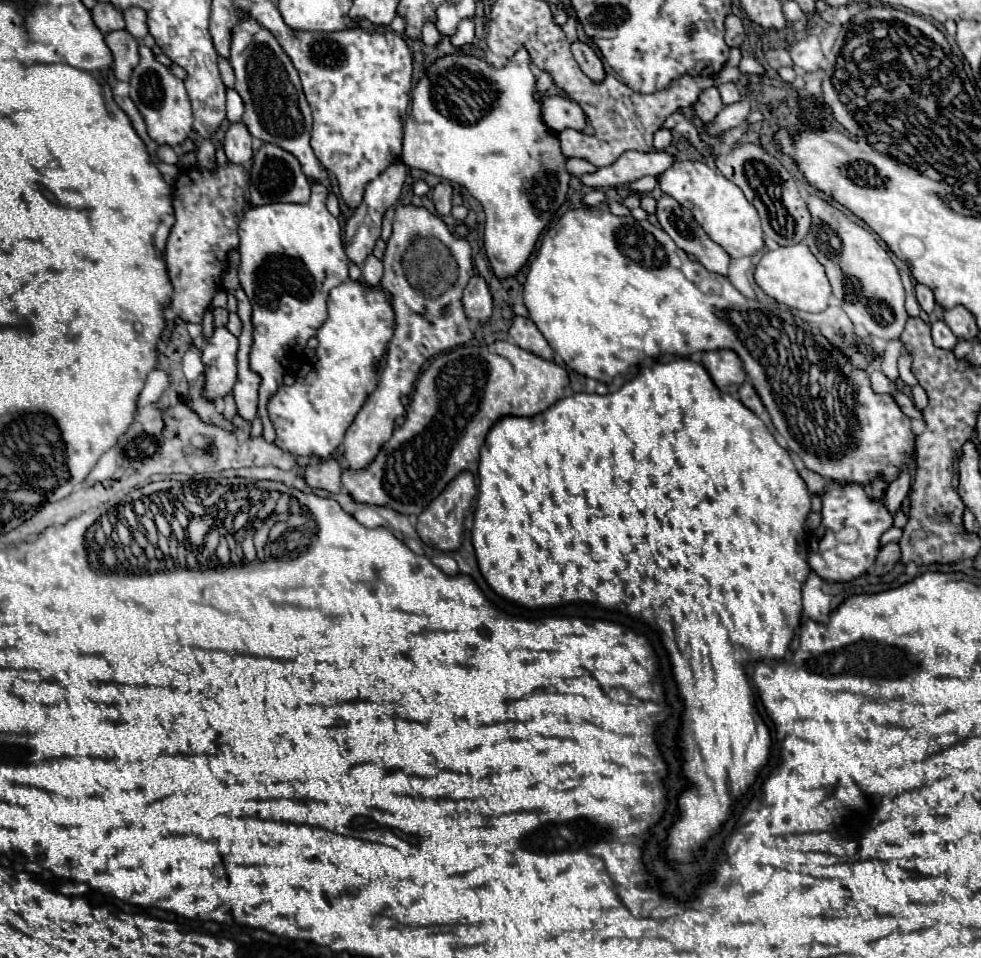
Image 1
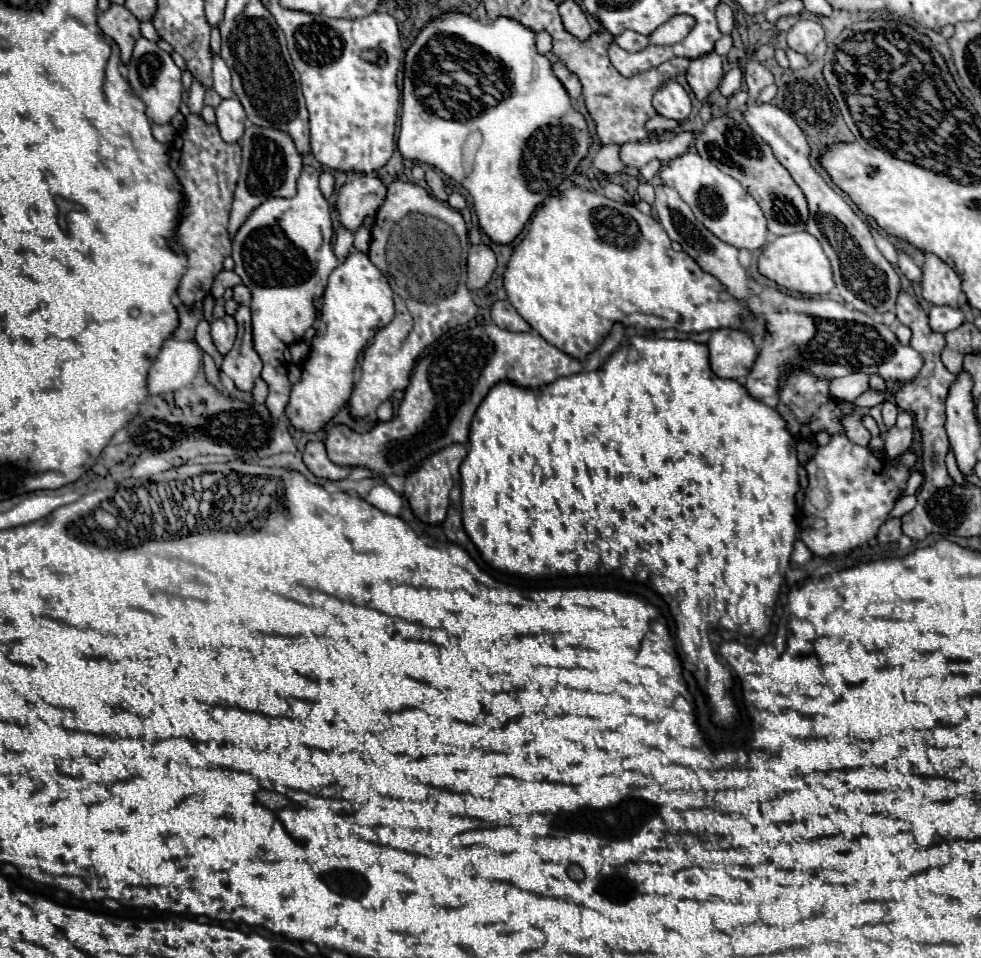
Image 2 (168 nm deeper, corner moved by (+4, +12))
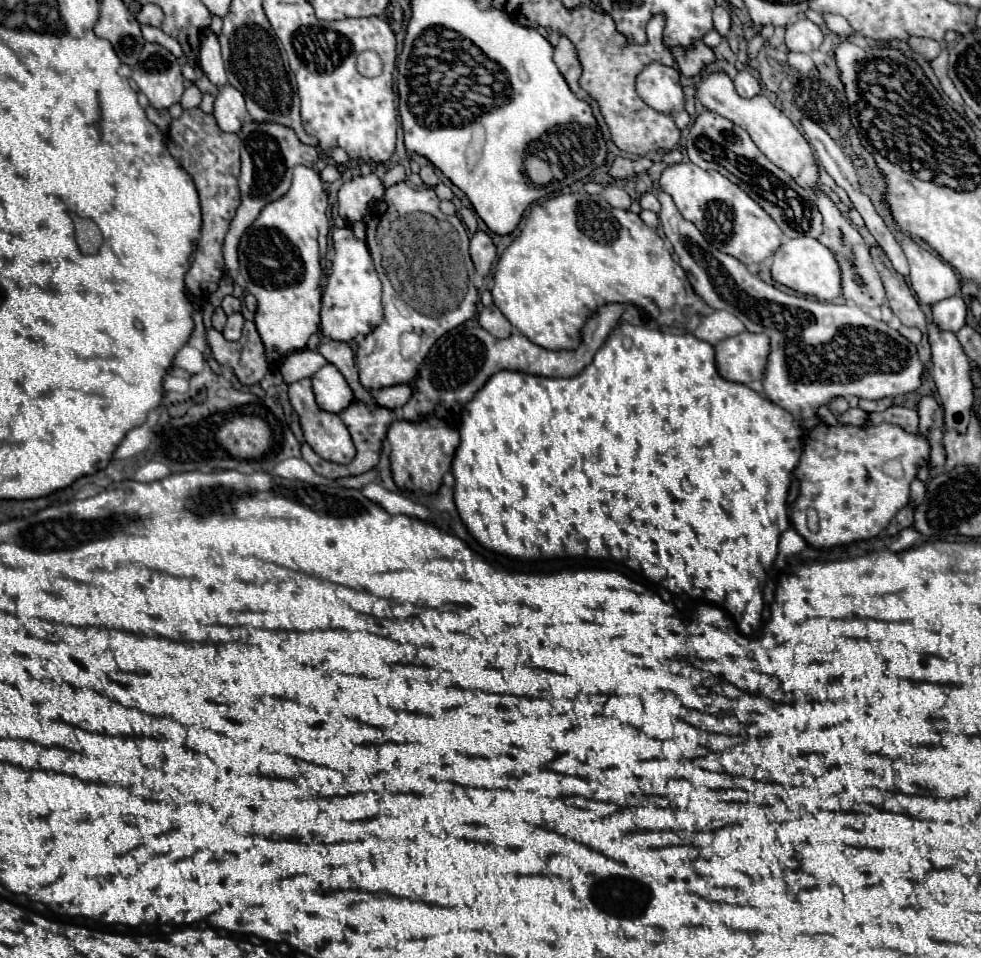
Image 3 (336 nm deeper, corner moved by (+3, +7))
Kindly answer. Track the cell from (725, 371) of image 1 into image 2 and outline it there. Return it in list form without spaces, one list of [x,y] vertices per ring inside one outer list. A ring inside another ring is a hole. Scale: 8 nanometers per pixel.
[[[721,328],[713,330],[711,338],[707,340],[711,370],[719,378],[743,378],[749,374],[753,360],[757,358],[757,348],[749,334],[741,330]],[[743,346],[745,346],[745,362],[743,362]]]

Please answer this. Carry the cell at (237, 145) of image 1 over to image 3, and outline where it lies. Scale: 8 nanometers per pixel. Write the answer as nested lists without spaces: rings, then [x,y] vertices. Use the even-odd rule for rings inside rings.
[[[230,83],[218,87],[218,95],[214,99],[214,117],[220,129],[226,133],[238,133],[242,121],[246,119],[244,97]]]

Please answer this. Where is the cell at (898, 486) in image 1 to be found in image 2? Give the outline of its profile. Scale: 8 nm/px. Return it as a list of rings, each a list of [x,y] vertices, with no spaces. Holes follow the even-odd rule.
[[[901,412],[897,418],[897,424],[893,428],[889,428],[887,434],[881,432],[881,436],[885,438],[885,452],[887,452],[887,460],[891,464],[897,464],[901,454],[905,450],[909,450],[911,440],[913,440],[913,418],[907,412]]]

